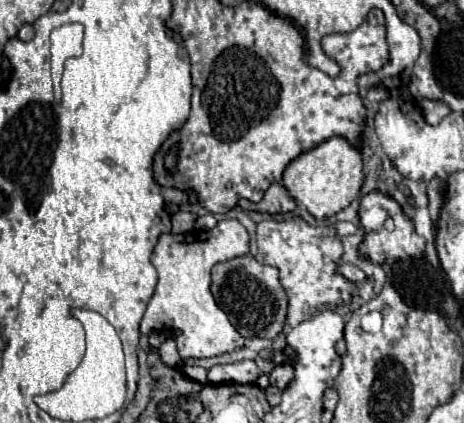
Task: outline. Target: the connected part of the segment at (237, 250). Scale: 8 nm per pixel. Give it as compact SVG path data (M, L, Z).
M224 219L210 231L190 231L182 235L164 233L152 253L152 265L158 271L158 285L142 317L140 331L174 329L177 350L182 359L216 357L244 345L244 337L236 333L226 313L216 305L210 293L210 269L220 261L230 261L238 255L248 255L248 231L240 221Z

